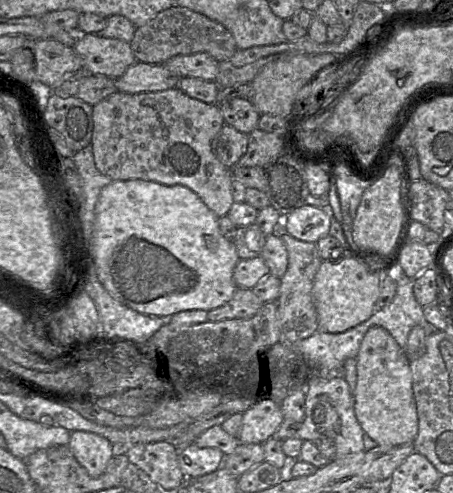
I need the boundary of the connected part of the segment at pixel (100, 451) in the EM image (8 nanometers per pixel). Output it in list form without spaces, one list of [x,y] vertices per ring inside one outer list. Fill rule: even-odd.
[[[71,432],[68,447],[79,464],[92,477],[101,475],[113,457],[110,441],[92,432]]]

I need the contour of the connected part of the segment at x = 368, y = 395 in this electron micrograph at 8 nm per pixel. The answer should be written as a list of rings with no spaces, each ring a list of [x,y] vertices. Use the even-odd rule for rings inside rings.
[[[372,327],[360,344],[356,362],[354,412],[364,433],[379,446],[413,442],[418,432],[418,417],[410,361],[403,348],[386,329]]]

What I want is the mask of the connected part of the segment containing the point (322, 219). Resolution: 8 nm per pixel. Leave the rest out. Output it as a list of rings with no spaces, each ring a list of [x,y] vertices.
[[[303,205],[282,218],[282,229],[296,239],[316,243],[328,235],[332,216],[330,205]]]

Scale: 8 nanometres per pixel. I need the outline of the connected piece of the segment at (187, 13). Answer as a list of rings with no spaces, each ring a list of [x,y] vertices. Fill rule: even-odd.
[[[180,6],[165,9],[145,25],[137,27],[130,45],[136,60],[149,64],[163,64],[174,56],[201,52],[221,62],[237,51],[234,37],[222,24]]]

